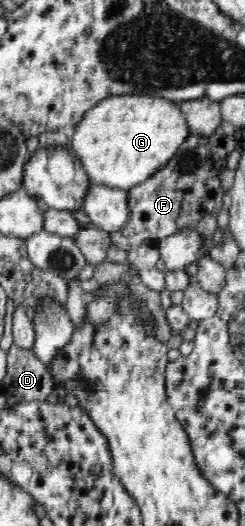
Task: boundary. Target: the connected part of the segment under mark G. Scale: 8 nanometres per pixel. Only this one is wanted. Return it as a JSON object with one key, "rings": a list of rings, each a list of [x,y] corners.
{"rings":[[[114,95],[102,100],[102,103],[96,104],[85,113],[83,120],[74,128],[69,148],[78,156],[93,184],[130,191],[130,188],[146,182],[172,161],[189,136],[187,119],[180,109],[179,102],[152,95]]]}

